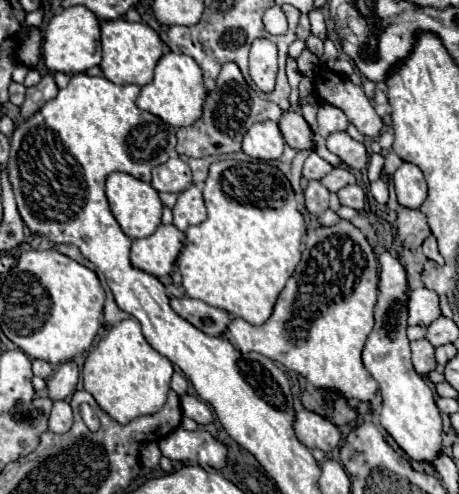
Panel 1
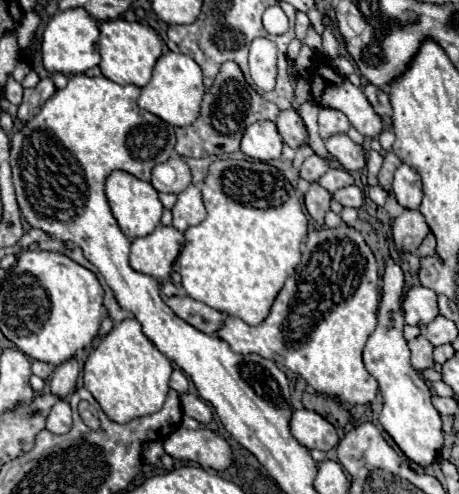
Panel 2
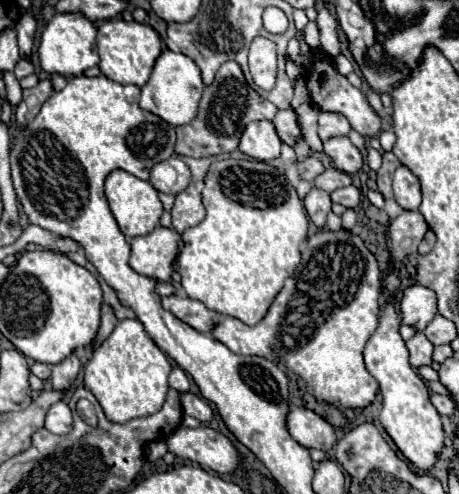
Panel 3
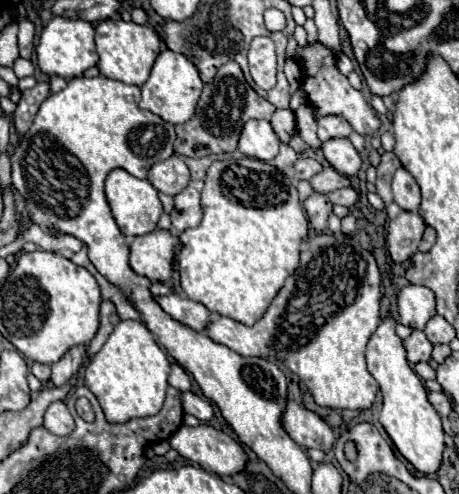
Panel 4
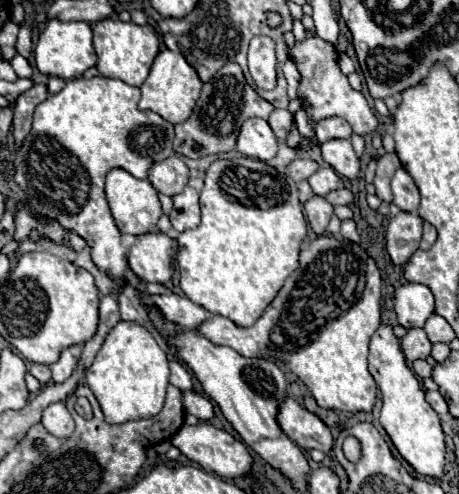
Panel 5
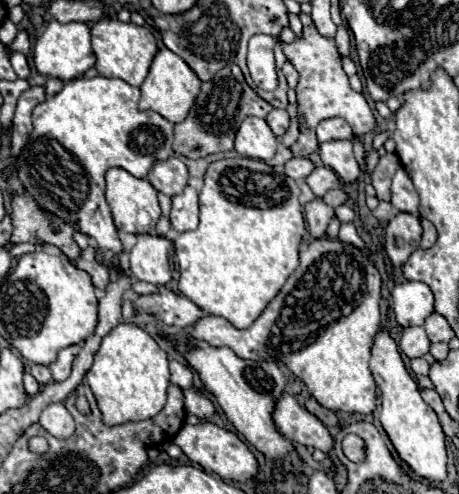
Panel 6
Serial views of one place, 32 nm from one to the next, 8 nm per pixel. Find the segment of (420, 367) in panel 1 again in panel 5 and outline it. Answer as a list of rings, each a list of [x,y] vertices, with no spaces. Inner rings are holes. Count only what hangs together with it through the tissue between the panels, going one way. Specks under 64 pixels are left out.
[[[412,328],[402,338],[402,350],[404,350],[404,356],[408,362],[426,360],[430,356],[432,344],[430,344],[430,340],[422,328]]]

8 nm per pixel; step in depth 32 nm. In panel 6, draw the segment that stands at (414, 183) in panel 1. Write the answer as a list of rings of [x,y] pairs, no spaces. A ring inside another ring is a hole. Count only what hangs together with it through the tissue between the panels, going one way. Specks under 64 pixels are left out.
[[[398,168],[392,178],[392,206],[396,206],[400,212],[418,214],[420,198],[404,168]]]

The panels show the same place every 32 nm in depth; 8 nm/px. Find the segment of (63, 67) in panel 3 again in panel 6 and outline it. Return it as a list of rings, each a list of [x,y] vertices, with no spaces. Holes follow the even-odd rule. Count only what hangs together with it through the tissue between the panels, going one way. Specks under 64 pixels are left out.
[[[56,20],[48,22],[44,34],[36,40],[36,46],[34,46],[36,70],[44,76],[54,76],[64,82],[80,78],[88,68],[96,64],[96,56],[94,56],[90,38],[92,38],[90,28],[84,22],[68,22],[68,24],[60,24]]]

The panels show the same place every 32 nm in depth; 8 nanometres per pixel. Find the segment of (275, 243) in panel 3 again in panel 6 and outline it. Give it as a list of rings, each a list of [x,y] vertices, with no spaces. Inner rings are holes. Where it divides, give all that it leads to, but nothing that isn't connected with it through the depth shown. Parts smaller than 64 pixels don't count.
[[[238,156],[238,158],[232,158],[232,160],[212,162],[206,176],[204,176],[204,188],[200,192],[200,224],[198,224],[196,230],[182,232],[174,240],[176,260],[178,260],[178,266],[180,266],[180,282],[178,282],[180,292],[186,298],[190,298],[196,306],[200,306],[204,312],[214,314],[214,316],[222,316],[222,318],[230,320],[236,328],[248,328],[262,314],[262,310],[272,302],[272,298],[280,292],[286,278],[298,268],[298,246],[302,242],[302,236],[306,234],[306,222],[304,222],[304,216],[302,216],[302,206],[298,202],[298,196],[300,196],[300,190],[298,190],[296,182],[292,178],[288,178],[286,174],[278,174],[272,166],[268,166],[262,160],[252,160],[252,158]]]

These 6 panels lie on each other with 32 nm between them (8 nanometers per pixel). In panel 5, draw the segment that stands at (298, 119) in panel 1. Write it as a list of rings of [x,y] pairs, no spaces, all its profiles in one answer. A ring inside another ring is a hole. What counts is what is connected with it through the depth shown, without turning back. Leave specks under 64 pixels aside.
[[[274,110],[268,118],[268,124],[274,130],[274,134],[278,136],[278,140],[284,142],[290,128],[292,128],[292,124],[294,124],[294,116],[288,110]]]

